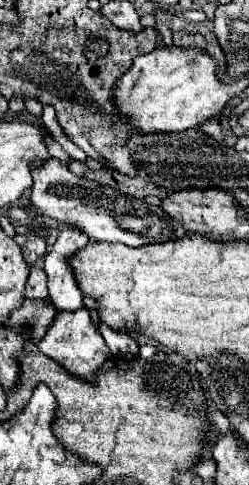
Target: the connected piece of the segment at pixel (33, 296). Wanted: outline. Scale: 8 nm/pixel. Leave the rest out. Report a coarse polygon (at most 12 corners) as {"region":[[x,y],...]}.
{"region":[[32,266],[26,282],[26,298],[48,298],[46,272]]}

